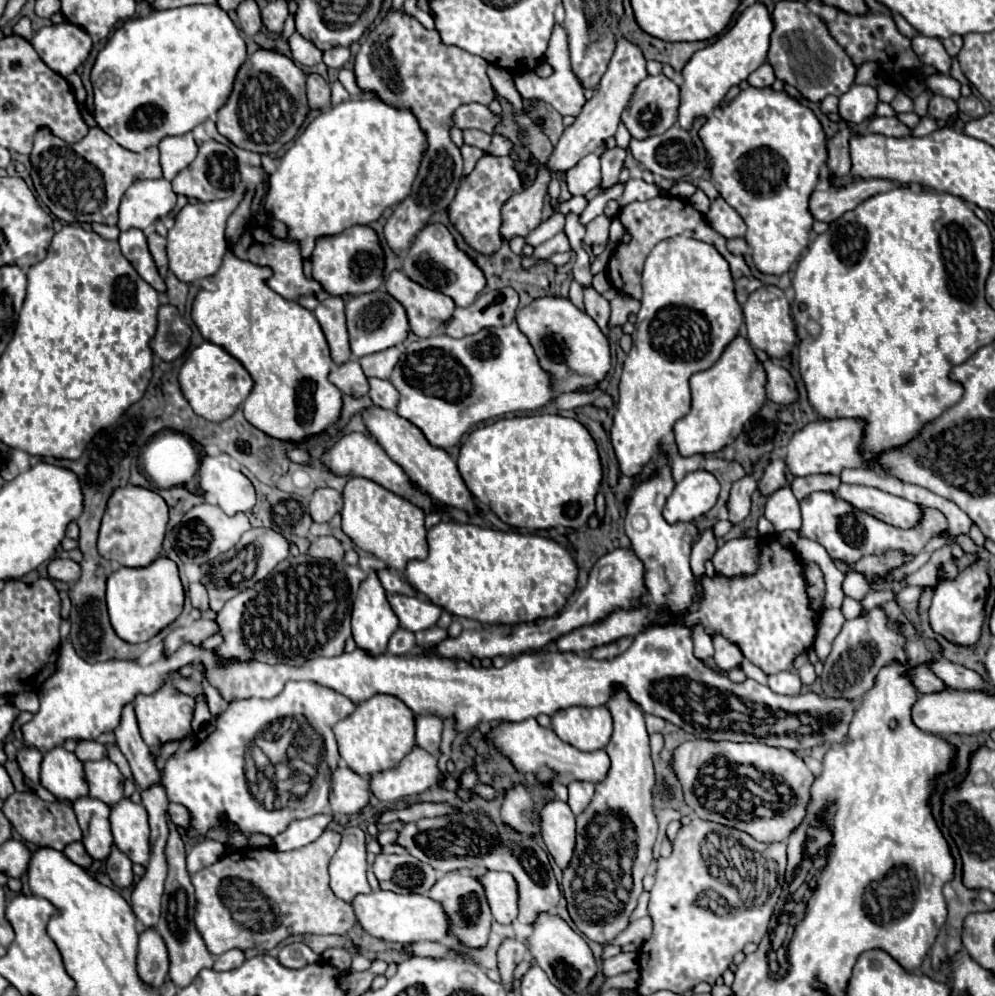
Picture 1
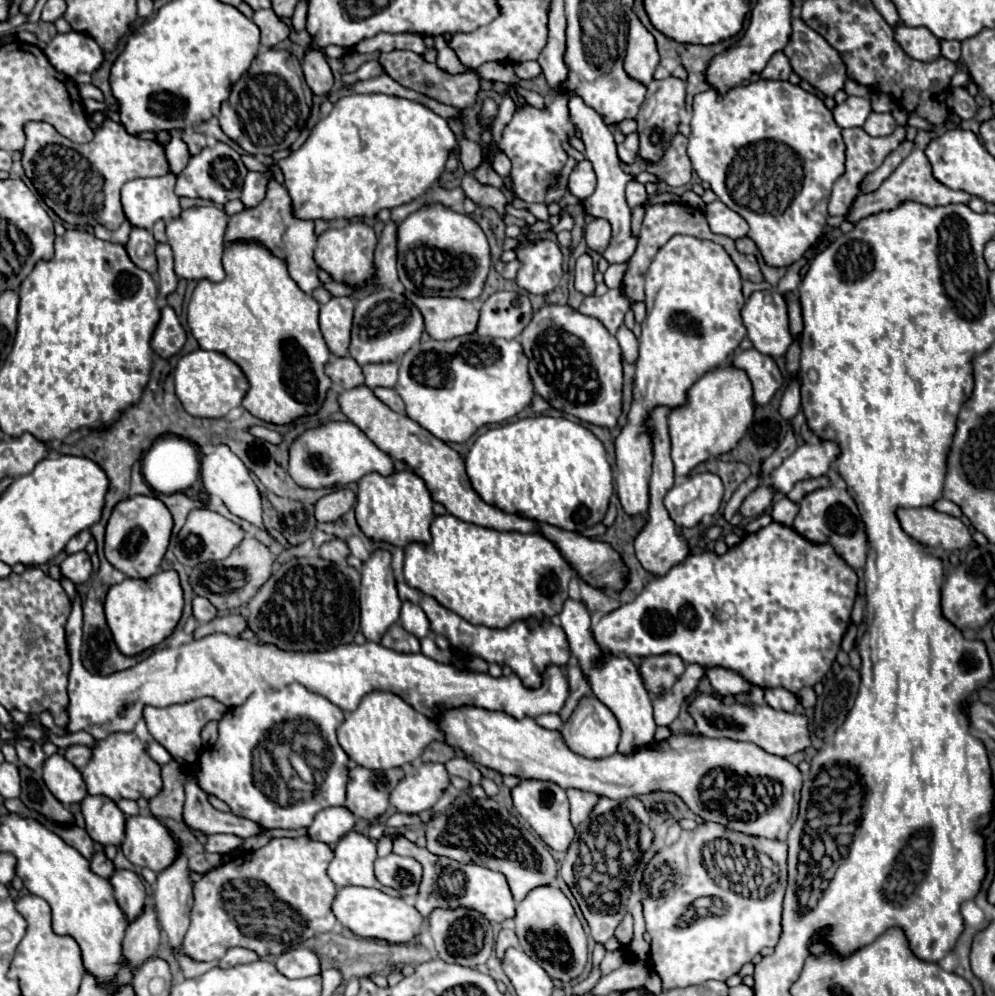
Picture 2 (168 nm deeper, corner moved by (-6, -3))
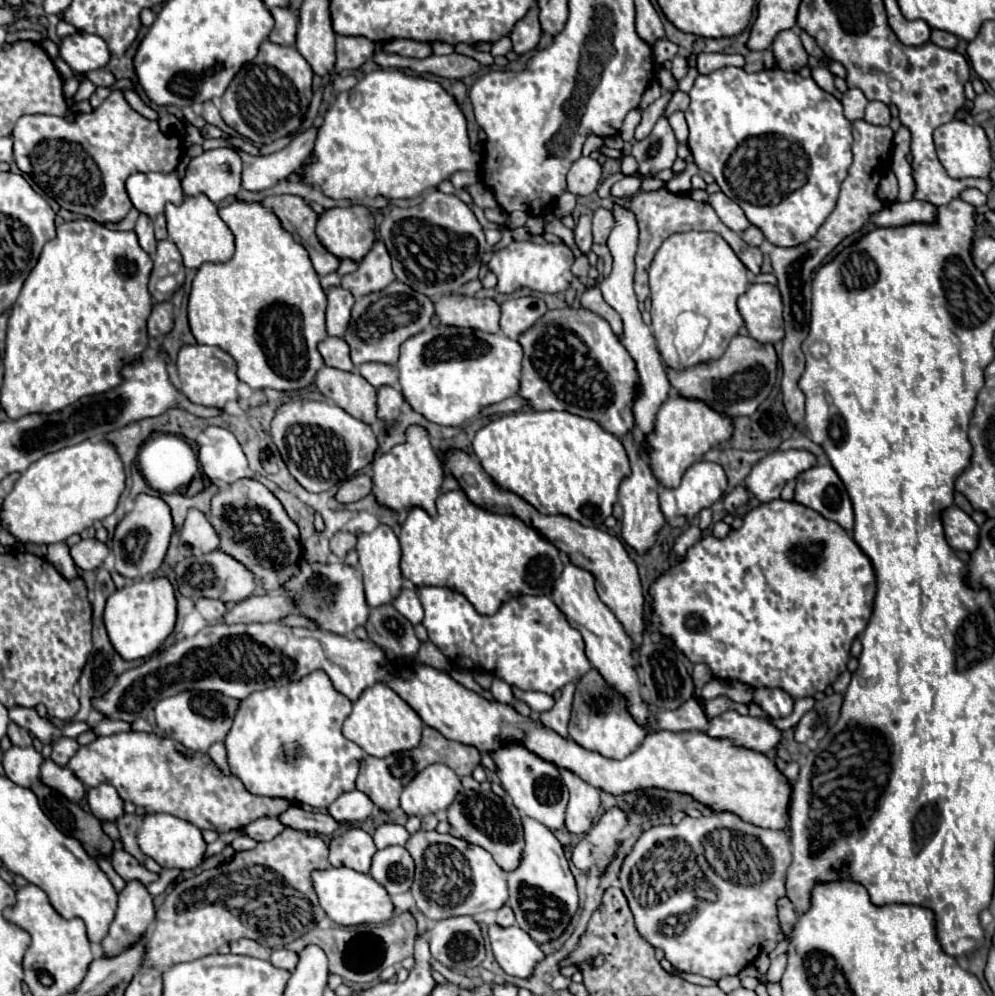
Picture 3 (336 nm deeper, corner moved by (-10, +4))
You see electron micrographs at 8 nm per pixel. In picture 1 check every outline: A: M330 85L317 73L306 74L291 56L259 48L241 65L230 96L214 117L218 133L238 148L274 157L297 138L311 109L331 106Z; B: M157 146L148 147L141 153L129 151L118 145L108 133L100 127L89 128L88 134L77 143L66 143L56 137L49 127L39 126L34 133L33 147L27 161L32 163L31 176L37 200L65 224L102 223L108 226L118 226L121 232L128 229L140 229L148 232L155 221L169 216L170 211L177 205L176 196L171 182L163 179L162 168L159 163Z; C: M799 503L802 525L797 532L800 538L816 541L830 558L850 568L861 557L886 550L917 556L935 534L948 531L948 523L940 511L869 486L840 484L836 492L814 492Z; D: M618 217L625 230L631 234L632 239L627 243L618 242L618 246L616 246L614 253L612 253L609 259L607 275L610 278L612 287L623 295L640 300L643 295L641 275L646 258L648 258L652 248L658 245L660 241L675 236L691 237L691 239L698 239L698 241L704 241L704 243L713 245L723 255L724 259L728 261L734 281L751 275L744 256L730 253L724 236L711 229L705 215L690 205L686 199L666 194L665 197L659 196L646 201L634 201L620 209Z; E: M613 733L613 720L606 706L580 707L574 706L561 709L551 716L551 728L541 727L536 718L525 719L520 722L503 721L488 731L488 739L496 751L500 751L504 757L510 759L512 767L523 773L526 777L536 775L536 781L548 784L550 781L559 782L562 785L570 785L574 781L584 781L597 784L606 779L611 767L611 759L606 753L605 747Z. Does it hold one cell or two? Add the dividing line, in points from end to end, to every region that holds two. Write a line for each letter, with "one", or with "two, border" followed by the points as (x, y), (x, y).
A: two, border (307, 74), (305, 77), (305, 90), (307, 103), (311, 108)
B: two, border (162, 178), (138, 179), (123, 193), (119, 200), (117, 225)
C: two, border (835, 492), (837, 496), (857, 508), (899, 528), (915, 527), (922, 518), (922, 506)
D: one
E: two, border (552, 728), (562, 740), (579, 750), (589, 752), (597, 748), (604, 749)

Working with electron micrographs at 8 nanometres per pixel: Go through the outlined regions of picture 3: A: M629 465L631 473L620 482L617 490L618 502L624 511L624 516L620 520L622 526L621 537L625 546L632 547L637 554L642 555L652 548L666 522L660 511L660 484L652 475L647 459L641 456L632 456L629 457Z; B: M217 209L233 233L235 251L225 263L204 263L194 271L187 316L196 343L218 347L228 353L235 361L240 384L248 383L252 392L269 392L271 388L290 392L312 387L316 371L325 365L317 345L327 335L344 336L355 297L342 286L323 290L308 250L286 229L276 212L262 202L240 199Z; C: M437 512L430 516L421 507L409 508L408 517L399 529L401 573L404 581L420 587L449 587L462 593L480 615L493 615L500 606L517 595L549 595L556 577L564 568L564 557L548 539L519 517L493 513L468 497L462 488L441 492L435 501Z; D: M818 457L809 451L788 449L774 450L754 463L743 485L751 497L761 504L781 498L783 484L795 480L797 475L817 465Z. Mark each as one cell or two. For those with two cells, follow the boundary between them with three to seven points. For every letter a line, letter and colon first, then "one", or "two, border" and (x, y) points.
A: one
B: two, border (326, 291), (324, 293), (326, 297), (324, 326), (327, 334)
C: one
D: one

